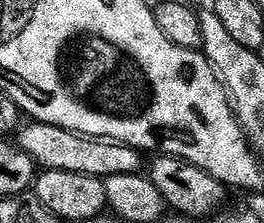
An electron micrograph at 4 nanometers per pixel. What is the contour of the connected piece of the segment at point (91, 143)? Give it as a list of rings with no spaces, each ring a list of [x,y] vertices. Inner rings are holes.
[[[38,122],[24,123],[18,129],[18,136],[19,149],[33,157],[36,165],[43,170],[56,168],[57,170],[69,170],[73,174],[89,174],[100,178],[140,171],[140,149],[120,144],[118,140],[100,140],[94,136],[83,136],[80,132],[70,132],[61,126]]]

